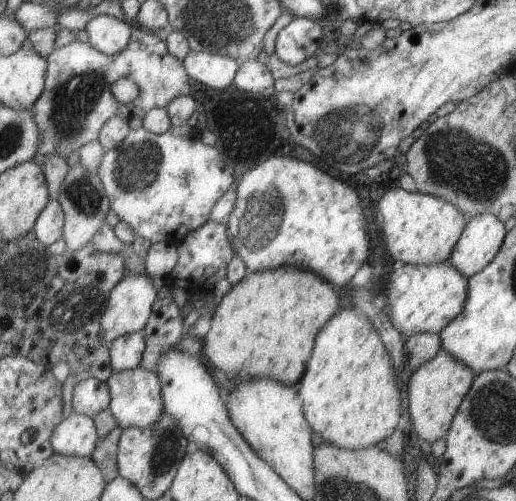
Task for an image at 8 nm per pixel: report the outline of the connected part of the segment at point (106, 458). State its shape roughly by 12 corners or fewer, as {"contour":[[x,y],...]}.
{"contour":[[122,430],[99,437],[92,461],[107,482],[119,474],[116,460]]}

